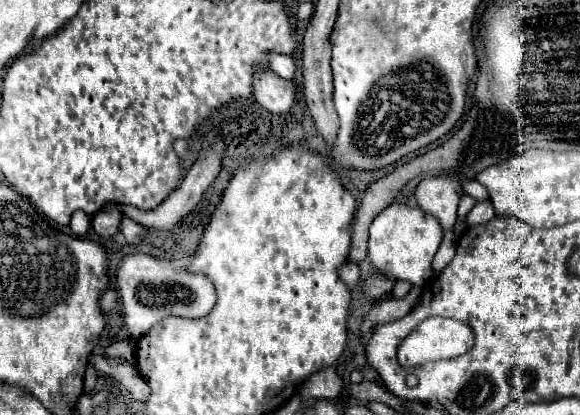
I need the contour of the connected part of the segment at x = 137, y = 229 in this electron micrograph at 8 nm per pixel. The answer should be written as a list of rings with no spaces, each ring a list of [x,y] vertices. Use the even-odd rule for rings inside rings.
[[[121,217],[121,225],[119,225],[119,229],[121,229],[121,233],[125,235],[125,239],[127,239],[127,243],[131,243],[131,245],[135,245],[137,241],[139,241],[139,237],[143,235],[143,225],[139,225],[139,223],[135,223],[133,219],[129,219],[129,217]]]

